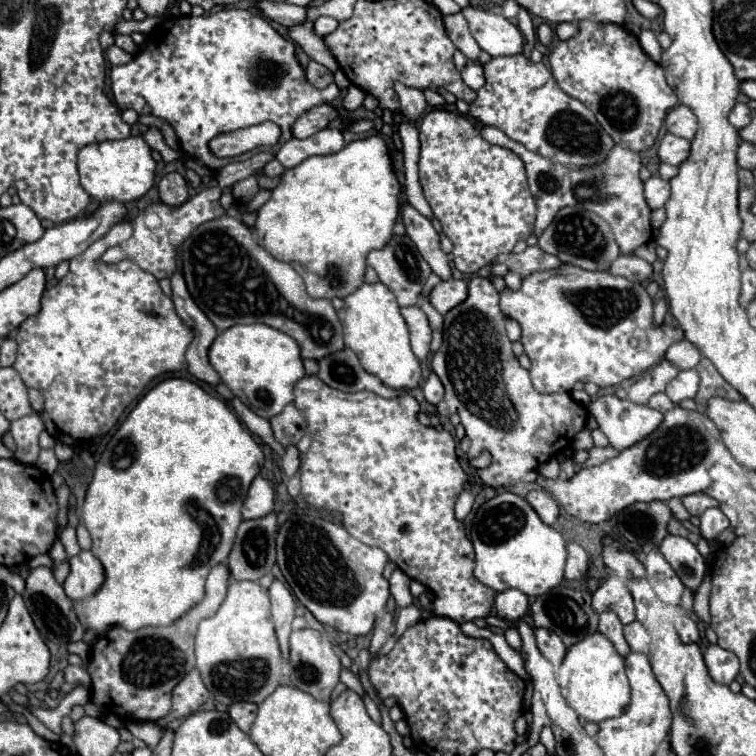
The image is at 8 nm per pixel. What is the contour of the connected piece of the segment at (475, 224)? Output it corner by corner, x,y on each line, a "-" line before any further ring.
431,109
423,115
419,125
419,141
419,181
423,185
423,195
433,209
433,215
441,221
443,233
453,243
453,263
461,273
477,273
499,253
511,253
519,239
527,239
531,235
537,206
527,189
525,165
513,151
491,145
481,137
469,119
445,109

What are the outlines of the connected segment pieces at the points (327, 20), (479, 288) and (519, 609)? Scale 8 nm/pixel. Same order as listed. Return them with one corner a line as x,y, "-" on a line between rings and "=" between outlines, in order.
319,17
317,21
315,21
315,33
319,35
319,37
323,37
323,35
327,35
327,33
333,33
335,29
337,29
337,21
333,19
333,17
=
471,277
467,281
467,299
445,313
443,345
433,355
431,367
445,387
445,397
437,405
439,415
459,415
465,435
471,441
467,457
477,457
483,449
491,453
491,465
477,469
479,479
487,487
513,487
529,471
553,459
559,451
567,449
573,437
585,427
587,411
569,393
541,395
535,391
529,371
525,371
511,351
511,341
505,333
505,315
499,309
499,293
487,277
=
507,589
495,595
497,615
505,621
519,621
529,609
529,597
517,589

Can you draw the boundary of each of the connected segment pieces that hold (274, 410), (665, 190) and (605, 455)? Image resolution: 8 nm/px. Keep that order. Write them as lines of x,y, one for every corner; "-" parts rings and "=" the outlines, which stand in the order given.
263,323
233,325
219,333
209,349
209,361
221,381
259,417
271,419
295,399
293,389
305,377
299,345
293,337
=
649,177
645,181
645,199
651,209
659,209
669,199
669,183
661,177
=
593,447
593,449
589,451
589,457
587,457
585,465
587,465
587,467
601,465
601,463
605,463
607,459
611,459
611,457
615,457
615,455
617,455
617,449
613,449
613,447

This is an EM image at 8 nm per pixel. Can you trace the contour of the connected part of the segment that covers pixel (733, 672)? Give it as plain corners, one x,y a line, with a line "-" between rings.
709,645
707,651
703,653
703,657
705,657
705,665
707,665
713,681
729,685
737,677
739,659
735,657
735,653
721,649
719,645

